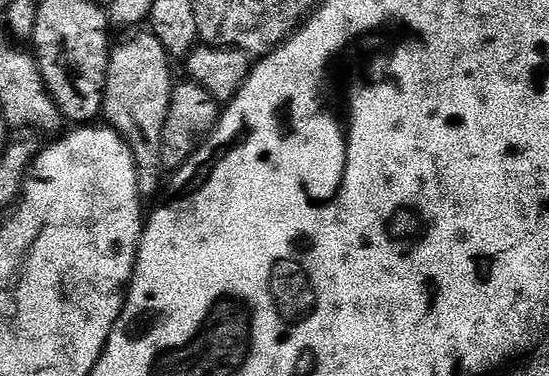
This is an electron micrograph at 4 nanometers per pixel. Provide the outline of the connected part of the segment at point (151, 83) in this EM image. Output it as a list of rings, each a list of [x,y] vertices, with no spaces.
[[[135,32],[111,51],[107,69],[107,88],[103,97],[102,121],[117,131],[129,144],[139,169],[140,195],[148,196],[159,186],[161,175],[161,136],[165,116],[171,103],[171,66],[173,59],[167,55],[161,40],[150,32]]]

